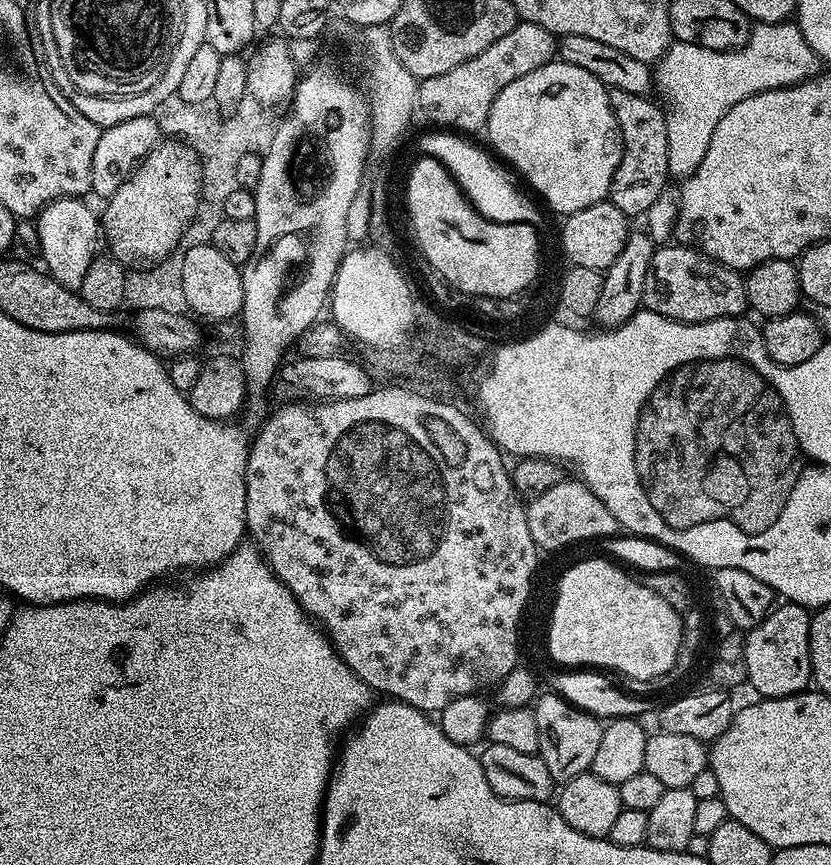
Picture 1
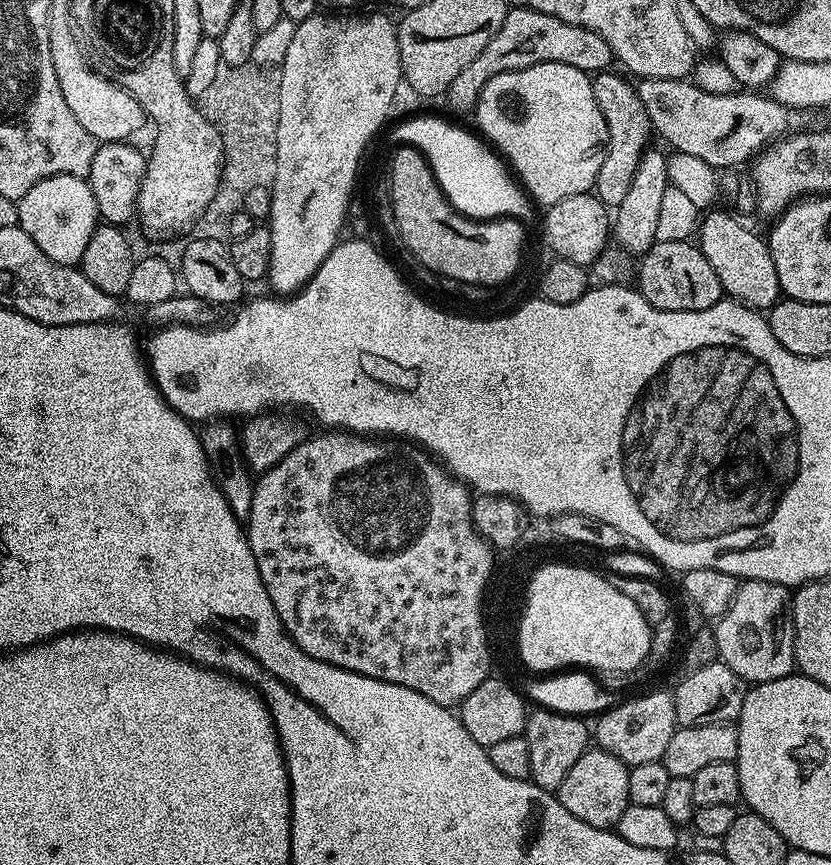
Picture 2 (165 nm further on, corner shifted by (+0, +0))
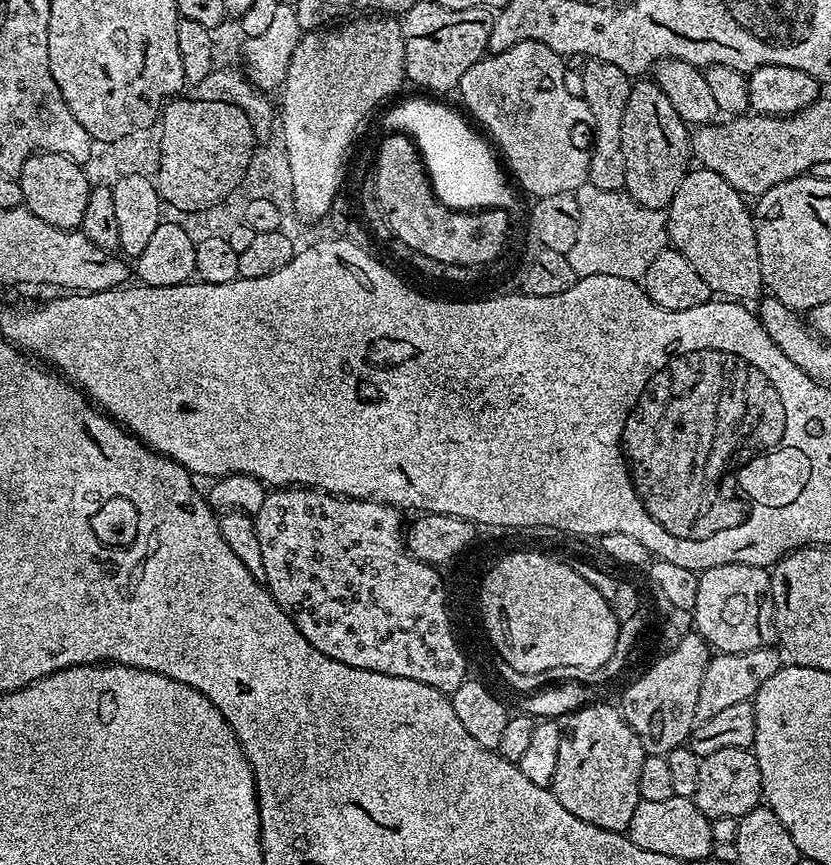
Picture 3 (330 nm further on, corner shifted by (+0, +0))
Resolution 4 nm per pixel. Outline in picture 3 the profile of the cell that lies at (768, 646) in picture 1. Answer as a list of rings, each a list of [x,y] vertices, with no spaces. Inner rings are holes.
[[[727,564],[705,568],[699,577],[694,628],[717,653],[742,654],[777,643],[776,607],[768,568]]]

